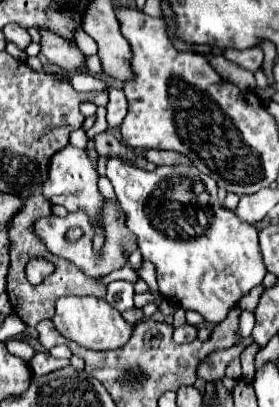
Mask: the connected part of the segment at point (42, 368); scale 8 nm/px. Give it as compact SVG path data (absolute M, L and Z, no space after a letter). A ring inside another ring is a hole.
M38 352L34 354L34 358L30 360L30 368L34 372L34 376L44 376L44 374L50 374L58 368L64 368L68 366L70 360L58 360L54 356L50 356L50 352Z

